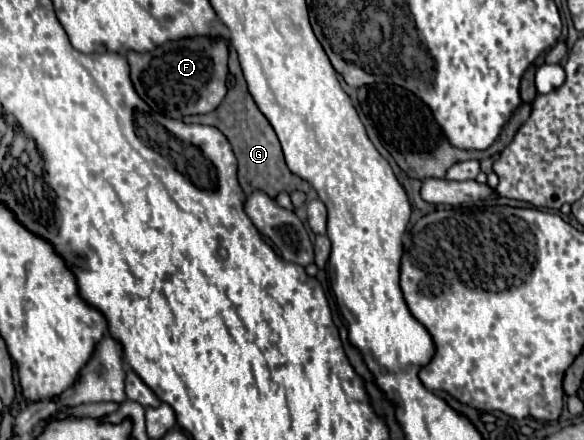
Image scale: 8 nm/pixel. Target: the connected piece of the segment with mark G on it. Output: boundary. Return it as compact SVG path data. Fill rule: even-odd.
M234 48L230 52L230 72L232 72L236 84L228 90L226 98L222 100L222 106L216 112L202 114L202 116L188 116L186 120L196 122L196 124L212 124L230 140L232 150L238 158L238 180L240 180L240 186L242 186L246 196L250 196L256 190L266 192L270 198L276 198L280 192L288 192L288 194L294 190L308 192L310 184L288 170L274 128L270 126L266 116L258 110L254 98L250 96L250 92L246 88L246 82L244 82Z

